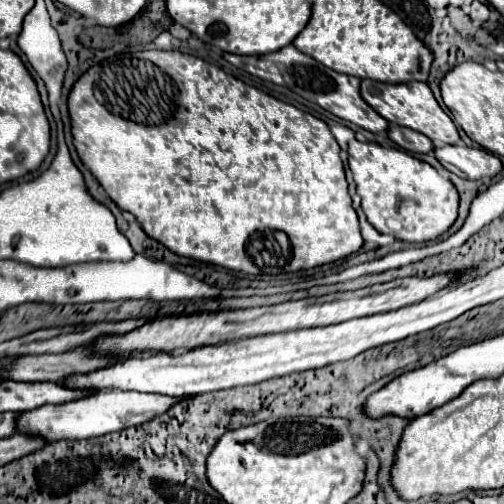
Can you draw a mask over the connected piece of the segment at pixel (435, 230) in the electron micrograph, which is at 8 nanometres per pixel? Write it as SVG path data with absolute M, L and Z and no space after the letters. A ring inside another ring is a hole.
M349 141L349 169L361 197L367 221L379 231L401 241L425 243L443 235L457 219L459 195L453 183L441 177L429 163L399 149L385 149L377 143Z

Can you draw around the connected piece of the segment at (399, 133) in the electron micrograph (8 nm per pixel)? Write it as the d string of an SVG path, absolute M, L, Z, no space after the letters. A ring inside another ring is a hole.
M389 125L389 137L393 143L397 143L401 149L409 153L431 153L433 151L433 141L429 137L425 137L423 133L411 131L407 127Z

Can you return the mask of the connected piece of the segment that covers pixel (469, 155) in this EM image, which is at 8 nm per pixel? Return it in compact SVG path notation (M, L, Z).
M441 145L435 147L435 157L445 169L453 171L453 167L457 167L467 179L495 177L501 171L499 157L485 149L473 149L465 145Z

